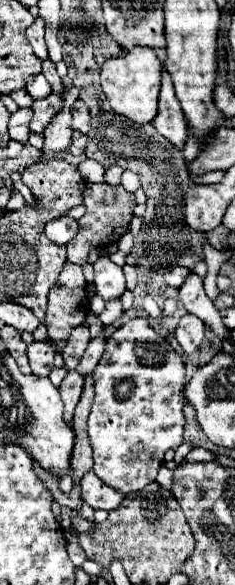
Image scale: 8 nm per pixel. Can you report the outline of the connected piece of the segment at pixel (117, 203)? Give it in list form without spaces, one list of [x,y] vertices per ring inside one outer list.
[[[88,183],[84,191],[84,217],[78,219],[80,231],[76,233],[76,239],[70,241],[68,247],[68,261],[84,267],[88,263],[88,255],[92,249],[118,243],[124,233],[130,231],[130,221],[134,217],[134,193],[126,191],[122,185],[110,185],[110,183]]]

